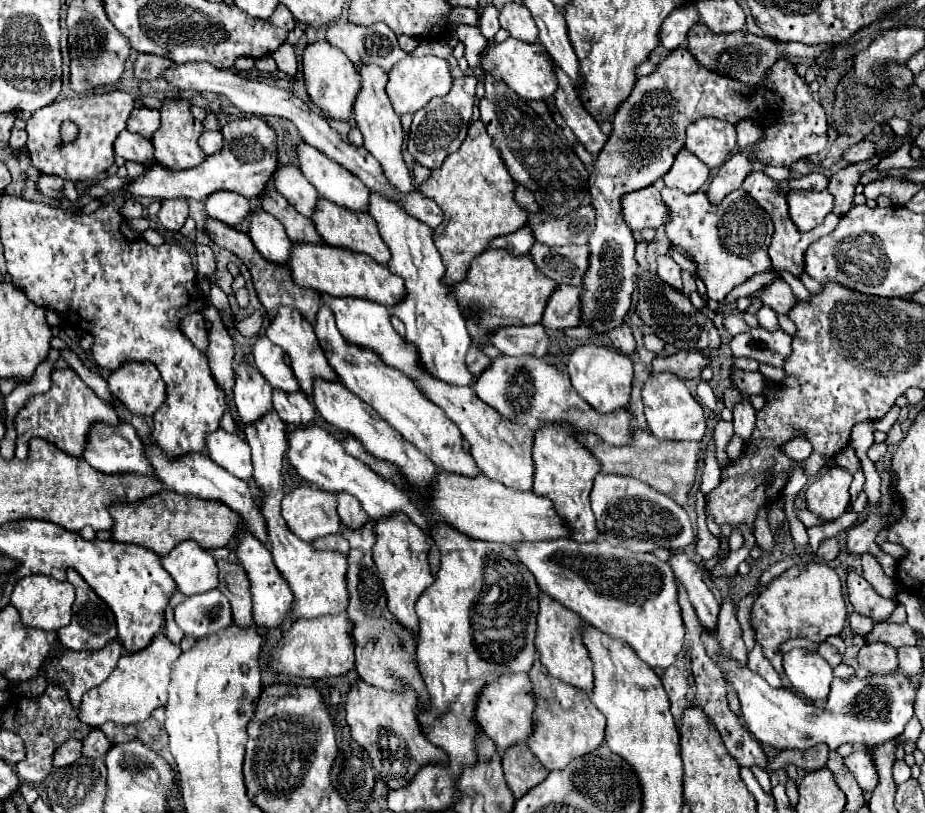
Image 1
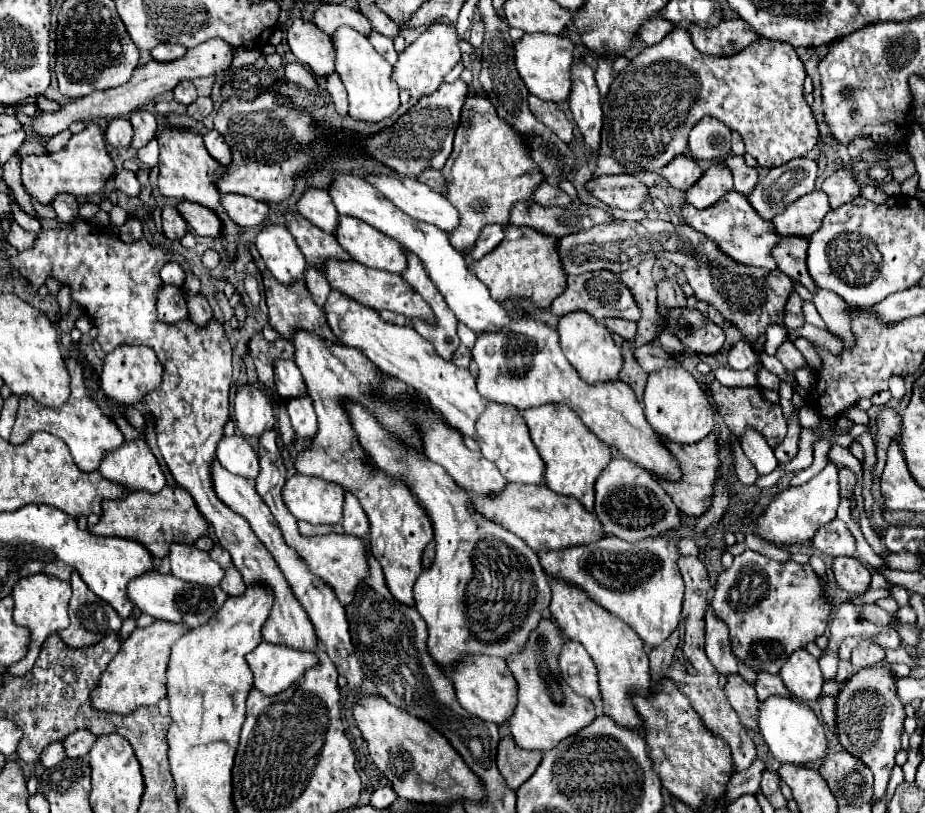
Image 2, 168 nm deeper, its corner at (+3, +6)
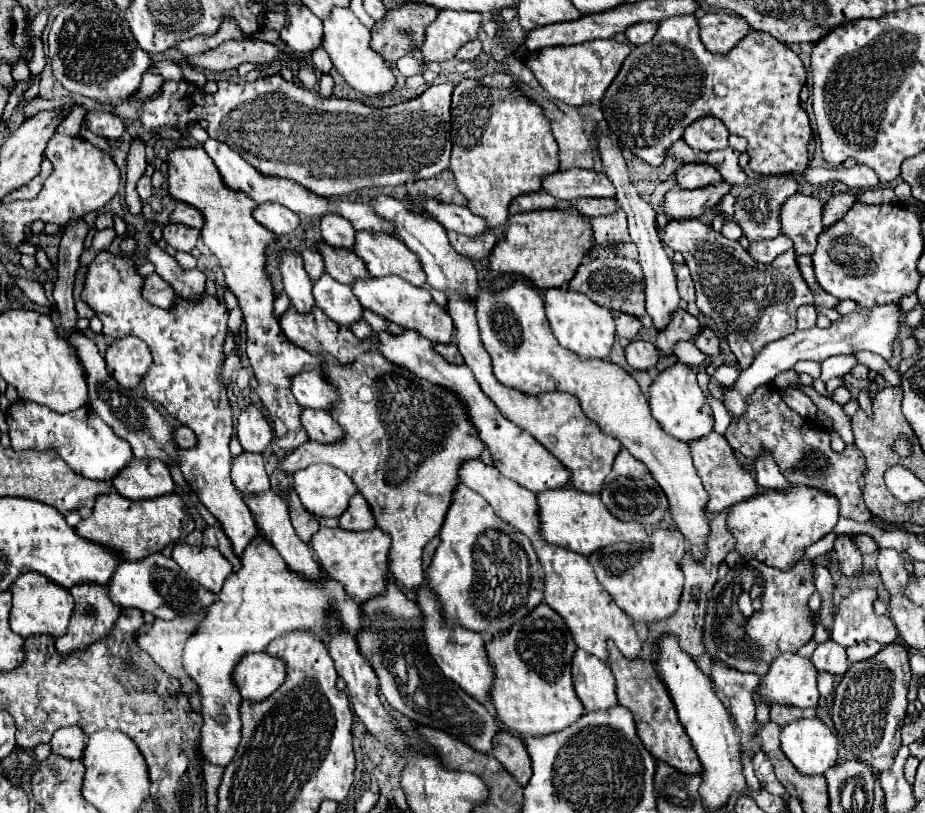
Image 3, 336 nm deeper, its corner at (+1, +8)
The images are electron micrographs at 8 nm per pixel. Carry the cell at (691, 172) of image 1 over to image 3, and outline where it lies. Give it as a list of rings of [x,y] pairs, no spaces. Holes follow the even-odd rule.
[[[682,164],[676,170],[676,182],[680,188],[702,188],[722,182],[722,176],[710,164]]]

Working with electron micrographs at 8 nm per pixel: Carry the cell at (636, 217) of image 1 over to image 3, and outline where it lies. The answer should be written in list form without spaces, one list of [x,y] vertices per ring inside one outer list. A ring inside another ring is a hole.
[[[572,168],[566,172],[554,172],[542,180],[542,188],[556,200],[572,198],[616,198],[612,182],[594,170]]]

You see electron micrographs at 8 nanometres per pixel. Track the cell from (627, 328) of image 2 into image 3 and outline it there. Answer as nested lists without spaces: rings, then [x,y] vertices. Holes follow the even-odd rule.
[[[612,312],[612,318],[616,322],[616,336],[618,338],[634,340],[642,330],[642,324],[640,324],[640,320],[636,316],[622,314],[622,312]]]

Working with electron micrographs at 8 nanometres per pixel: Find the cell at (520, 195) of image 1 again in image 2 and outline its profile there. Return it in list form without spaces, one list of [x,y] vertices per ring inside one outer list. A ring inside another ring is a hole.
[[[548,182],[540,184],[540,188],[534,192],[534,200],[542,206],[568,206],[574,202],[572,196],[568,196],[558,186],[550,186]]]

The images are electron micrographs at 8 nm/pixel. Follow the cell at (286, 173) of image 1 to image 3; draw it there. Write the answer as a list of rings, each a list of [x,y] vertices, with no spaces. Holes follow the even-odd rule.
[[[326,214],[320,220],[320,230],[322,230],[322,238],[334,248],[352,248],[354,244],[356,230],[344,216]]]

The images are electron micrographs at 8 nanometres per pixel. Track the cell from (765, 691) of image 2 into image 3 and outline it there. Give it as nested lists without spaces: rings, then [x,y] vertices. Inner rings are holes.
[[[782,704],[770,706],[770,720],[774,720],[778,726],[782,726],[788,720],[812,718],[812,716],[816,716],[814,708],[796,708],[796,706],[782,706]]]

